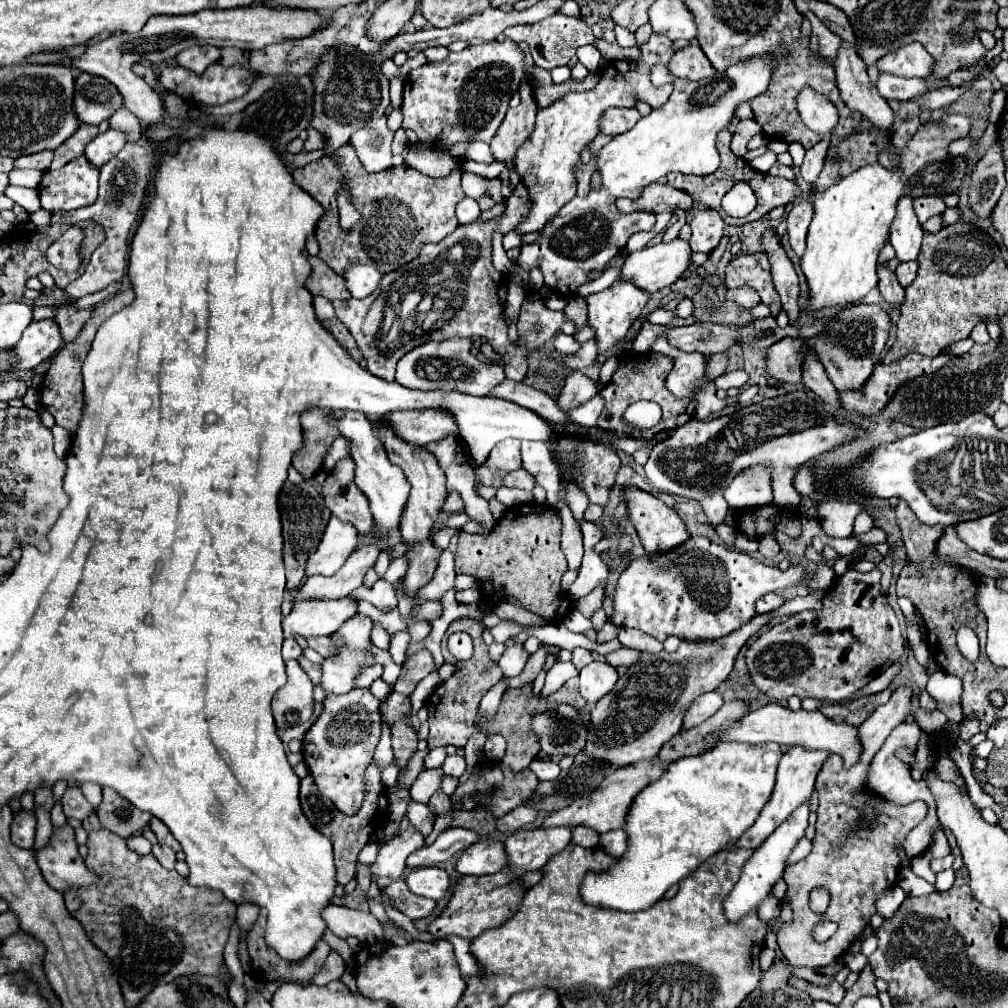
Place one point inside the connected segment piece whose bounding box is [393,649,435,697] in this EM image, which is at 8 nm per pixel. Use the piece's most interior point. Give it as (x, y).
(420, 664)

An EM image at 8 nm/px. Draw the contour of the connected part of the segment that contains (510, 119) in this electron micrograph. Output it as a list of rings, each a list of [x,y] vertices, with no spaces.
[[[527,77],[519,87],[519,95],[521,95],[521,105],[507,111],[503,125],[497,129],[495,137],[489,143],[495,161],[501,161],[507,165],[512,191],[519,183],[519,173],[515,169],[515,155],[531,135],[535,127],[535,115],[537,115],[537,105],[535,105],[535,99],[531,99],[531,85],[527,85]]]

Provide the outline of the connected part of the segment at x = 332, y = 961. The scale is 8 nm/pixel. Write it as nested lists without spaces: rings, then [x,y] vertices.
[[[331,951],[329,953],[329,957],[327,957],[327,961],[325,961],[325,965],[323,965],[323,969],[319,971],[319,977],[315,977],[315,985],[323,985],[323,983],[331,983],[331,981],[339,981],[341,977],[343,977],[343,973],[345,973],[345,963],[343,963],[343,959],[335,953],[335,951]]]

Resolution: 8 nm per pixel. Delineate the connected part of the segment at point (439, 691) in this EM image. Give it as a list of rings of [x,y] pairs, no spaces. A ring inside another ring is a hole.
[[[457,619],[449,625],[445,635],[441,641],[441,652],[447,661],[447,663],[453,663],[457,667],[457,671],[447,679],[443,681],[435,691],[433,695],[429,697],[427,701],[427,707],[429,707],[429,747],[443,747],[443,745],[455,745],[455,747],[465,747],[469,735],[473,733],[473,721],[479,713],[479,701],[481,697],[489,691],[489,687],[493,687],[499,679],[501,679],[501,673],[499,673],[499,667],[495,661],[489,659],[487,655],[487,645],[483,643],[481,639],[481,633],[483,633],[483,627],[477,619]],[[456,632],[469,633],[473,637],[473,657],[469,661],[455,661],[452,655],[448,651],[448,638]]]

